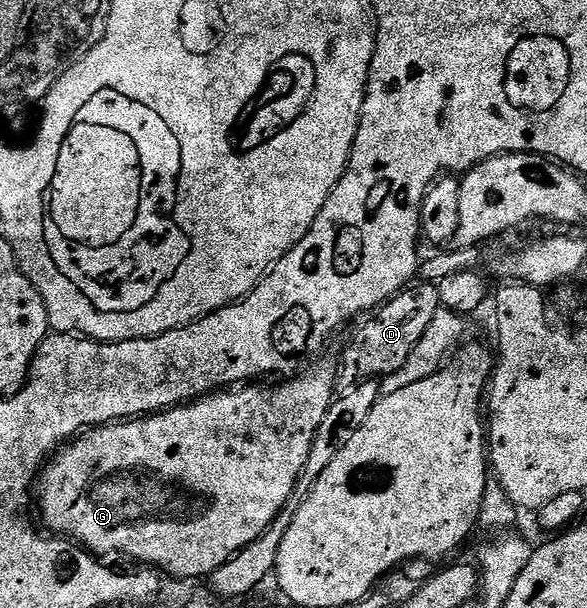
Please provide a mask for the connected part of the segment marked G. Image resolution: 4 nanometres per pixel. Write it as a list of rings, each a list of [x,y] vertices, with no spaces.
[[[318,362],[311,370],[303,369],[297,376],[287,377],[279,386],[266,386],[270,384],[239,384],[233,388],[223,388],[213,394],[207,394],[200,398],[195,398],[192,402],[187,402],[181,406],[171,406],[169,410],[160,410],[157,414],[148,414],[140,418],[132,418],[120,422],[112,422],[108,426],[96,426],[87,429],[85,432],[77,435],[73,440],[61,445],[54,451],[52,457],[42,467],[36,479],[36,491],[38,490],[38,498],[36,494],[36,506],[38,502],[38,510],[42,513],[42,518],[46,521],[45,529],[53,532],[55,535],[63,538],[69,538],[78,543],[79,546],[90,551],[95,556],[106,556],[102,554],[127,554],[130,558],[135,558],[135,563],[141,564],[146,568],[153,568],[163,575],[171,574],[174,578],[202,578],[205,579],[212,572],[216,572],[216,568],[220,568],[227,560],[233,558],[234,555],[241,552],[248,544],[252,544],[252,540],[260,537],[267,528],[272,524],[274,517],[279,514],[285,507],[288,499],[293,498],[294,489],[298,483],[300,472],[304,468],[304,464],[308,464],[308,452],[312,448],[312,440],[316,436],[316,428],[320,428],[320,423],[324,421],[324,416],[328,416],[328,408],[333,404],[336,397],[336,366],[331,362]]]

